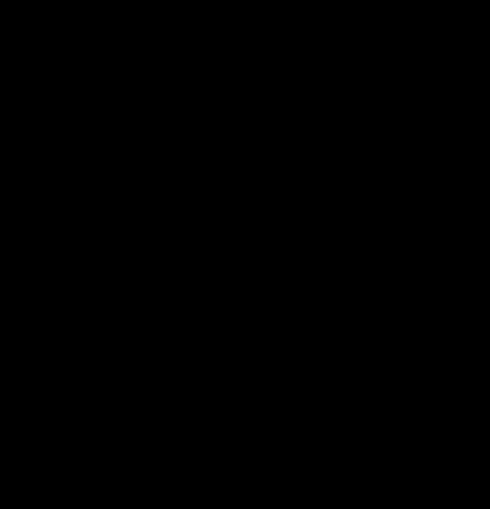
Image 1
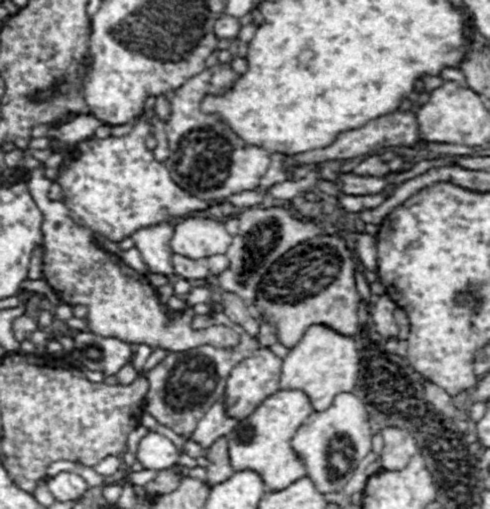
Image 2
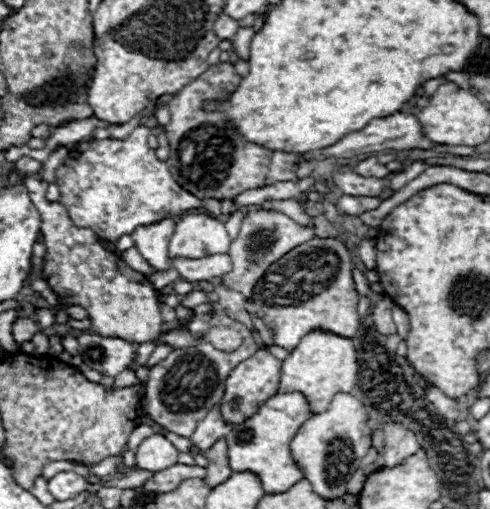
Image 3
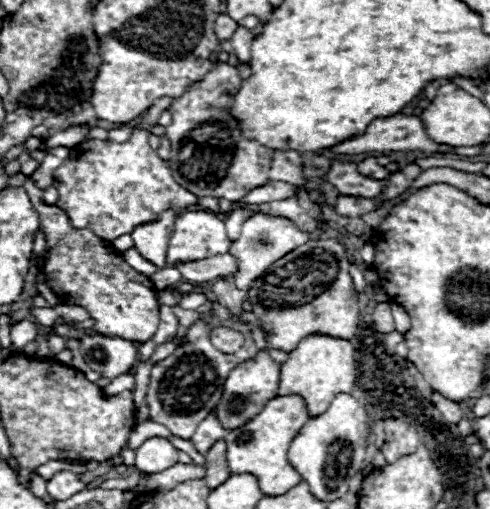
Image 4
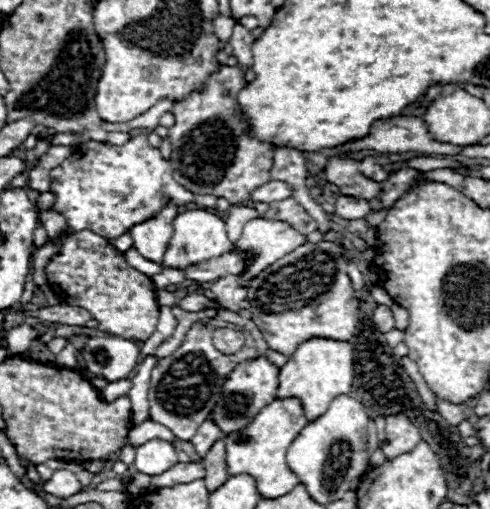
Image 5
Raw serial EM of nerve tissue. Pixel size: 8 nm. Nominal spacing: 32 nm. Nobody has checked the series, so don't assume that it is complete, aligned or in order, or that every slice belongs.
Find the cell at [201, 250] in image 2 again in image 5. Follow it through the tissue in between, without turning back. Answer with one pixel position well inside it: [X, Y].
[199, 236]

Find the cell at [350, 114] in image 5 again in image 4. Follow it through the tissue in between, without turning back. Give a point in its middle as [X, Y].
[352, 48]

